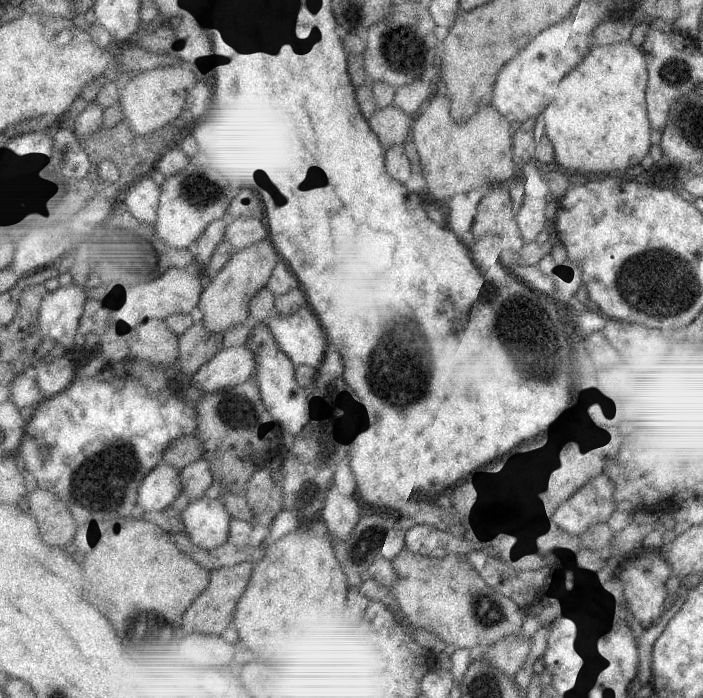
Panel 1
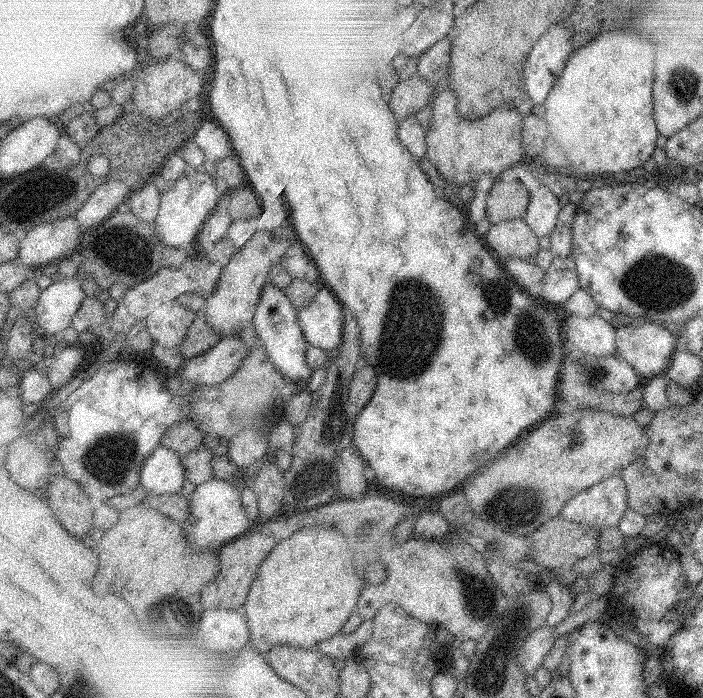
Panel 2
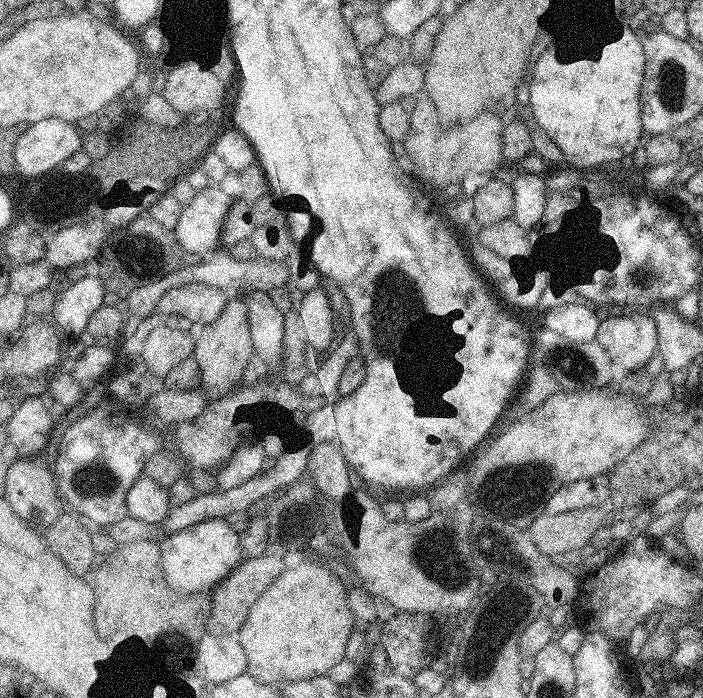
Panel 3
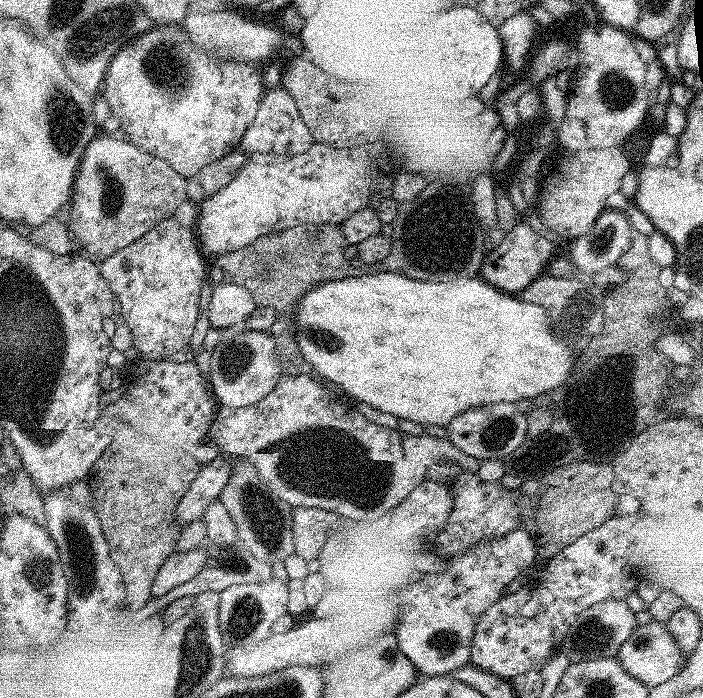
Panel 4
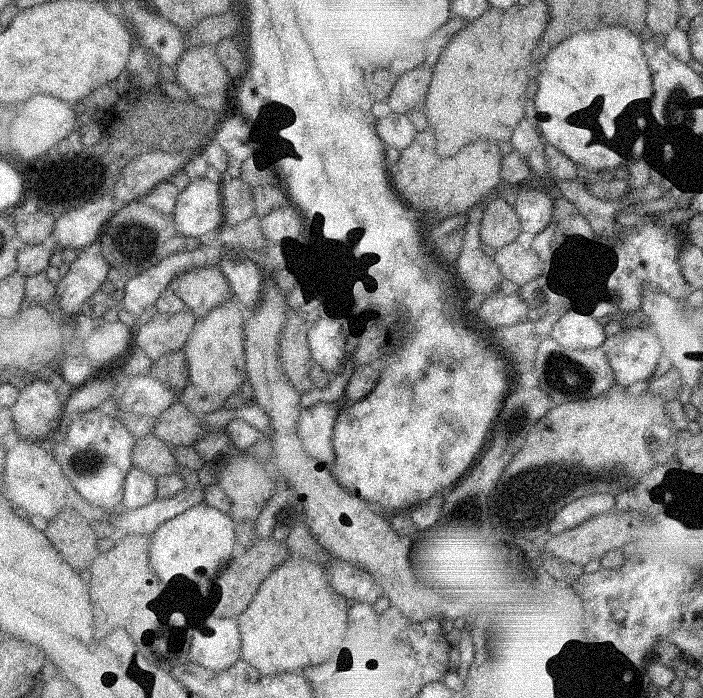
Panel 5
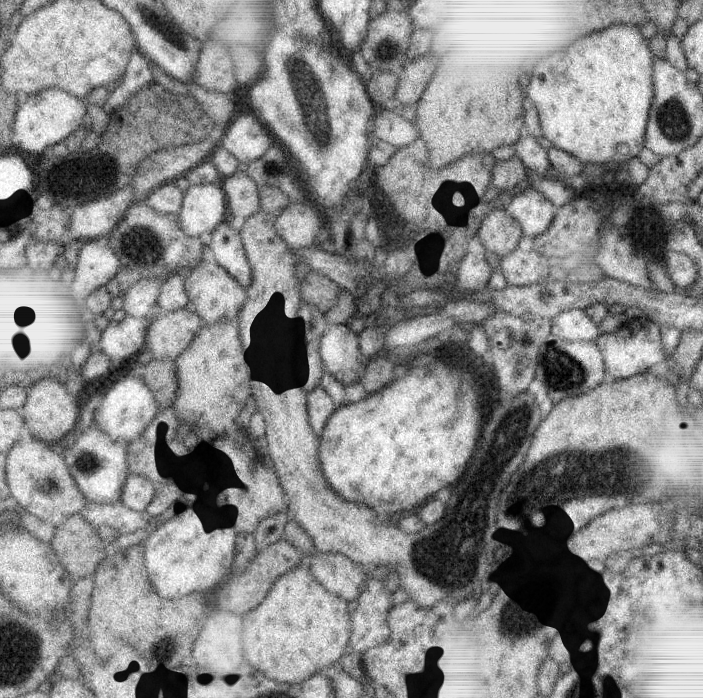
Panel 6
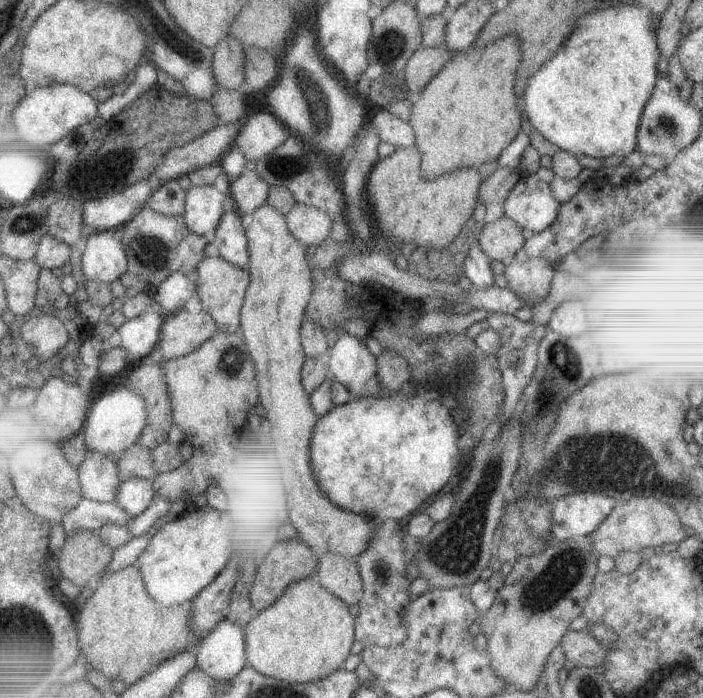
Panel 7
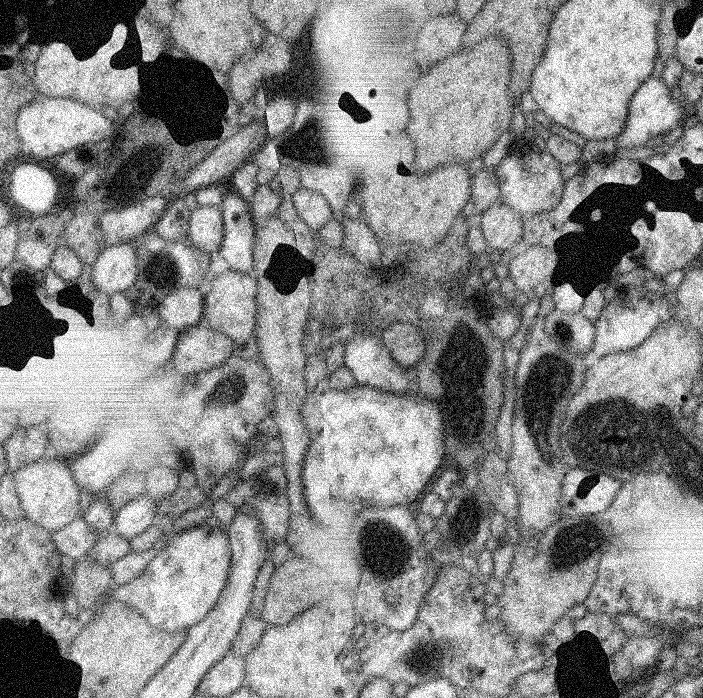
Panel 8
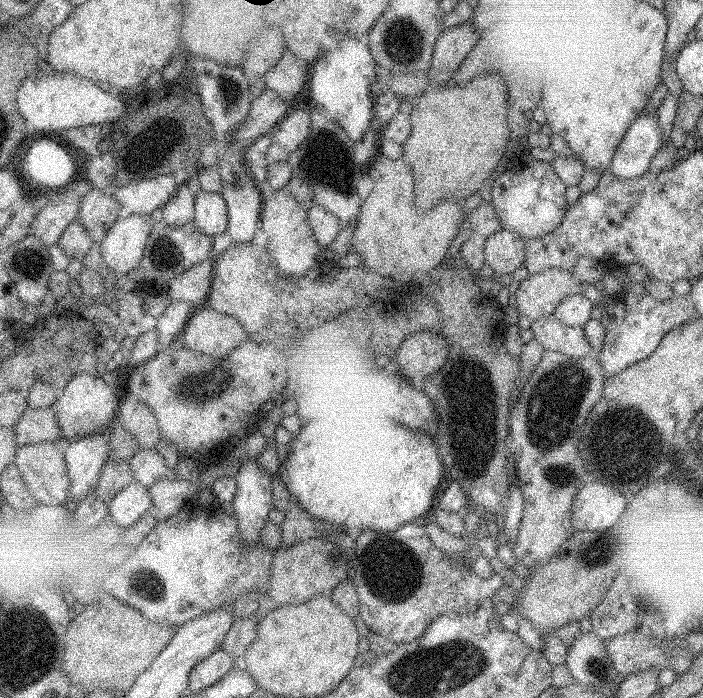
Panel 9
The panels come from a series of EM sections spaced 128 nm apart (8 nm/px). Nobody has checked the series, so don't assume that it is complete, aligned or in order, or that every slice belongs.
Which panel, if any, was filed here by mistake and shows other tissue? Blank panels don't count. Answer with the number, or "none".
4

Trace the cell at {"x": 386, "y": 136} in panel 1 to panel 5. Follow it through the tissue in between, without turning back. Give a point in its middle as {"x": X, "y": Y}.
{"x": 410, "y": 93}

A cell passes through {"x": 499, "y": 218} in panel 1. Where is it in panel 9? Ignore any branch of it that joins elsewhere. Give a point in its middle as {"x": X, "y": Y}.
{"x": 504, "y": 252}

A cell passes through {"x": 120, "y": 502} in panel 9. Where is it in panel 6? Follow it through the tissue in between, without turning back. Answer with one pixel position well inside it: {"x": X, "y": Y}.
{"x": 139, "y": 493}

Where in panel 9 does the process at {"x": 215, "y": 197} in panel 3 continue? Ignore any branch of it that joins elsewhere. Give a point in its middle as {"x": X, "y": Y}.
{"x": 213, "y": 217}

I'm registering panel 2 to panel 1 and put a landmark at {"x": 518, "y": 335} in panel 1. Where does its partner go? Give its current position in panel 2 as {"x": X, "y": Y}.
{"x": 524, "y": 336}

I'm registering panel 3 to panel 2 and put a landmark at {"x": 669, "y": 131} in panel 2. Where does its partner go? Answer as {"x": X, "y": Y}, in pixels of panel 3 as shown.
{"x": 654, "y": 125}

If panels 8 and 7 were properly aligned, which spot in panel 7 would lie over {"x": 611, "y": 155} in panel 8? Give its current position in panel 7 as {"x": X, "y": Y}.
{"x": 613, "y": 173}

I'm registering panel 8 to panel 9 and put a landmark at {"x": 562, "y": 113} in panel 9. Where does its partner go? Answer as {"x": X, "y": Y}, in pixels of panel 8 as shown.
{"x": 560, "y": 95}

